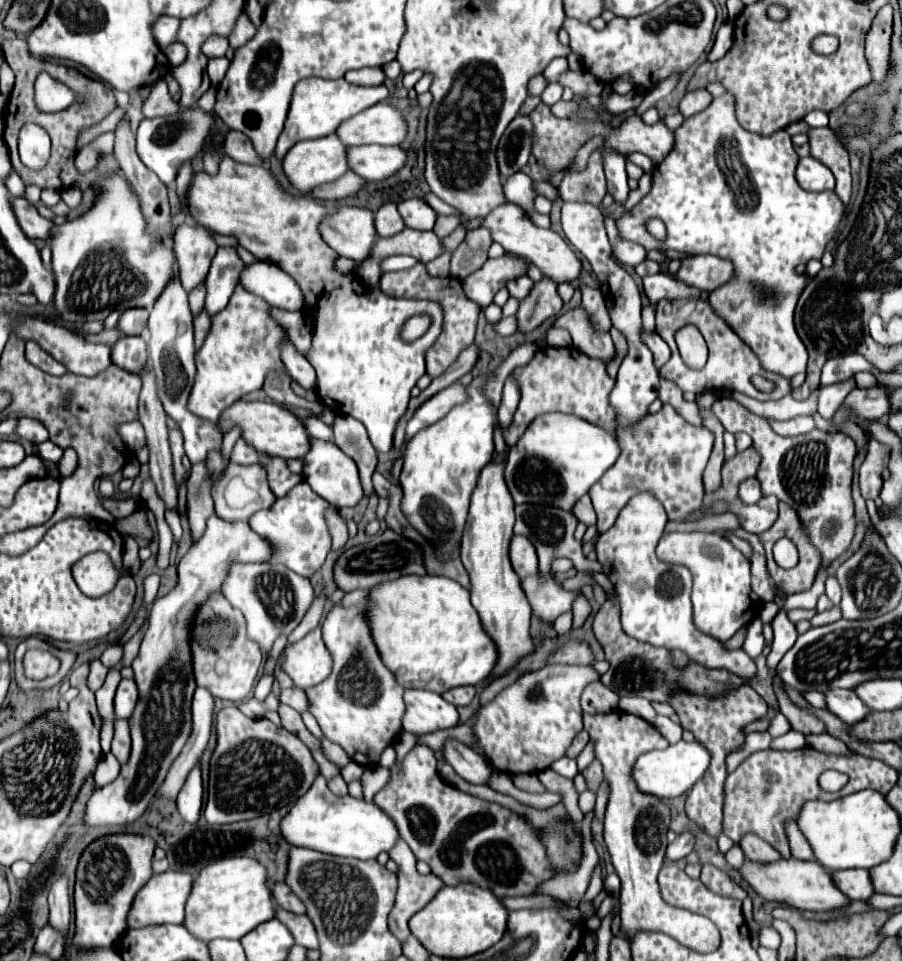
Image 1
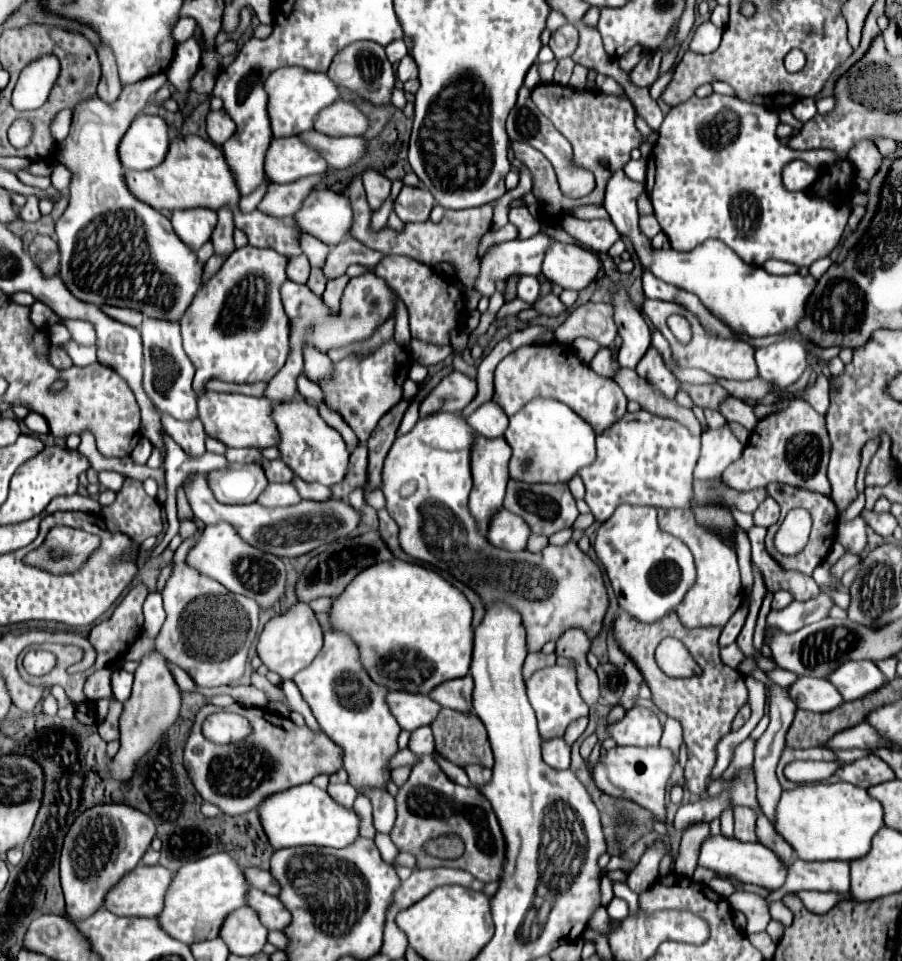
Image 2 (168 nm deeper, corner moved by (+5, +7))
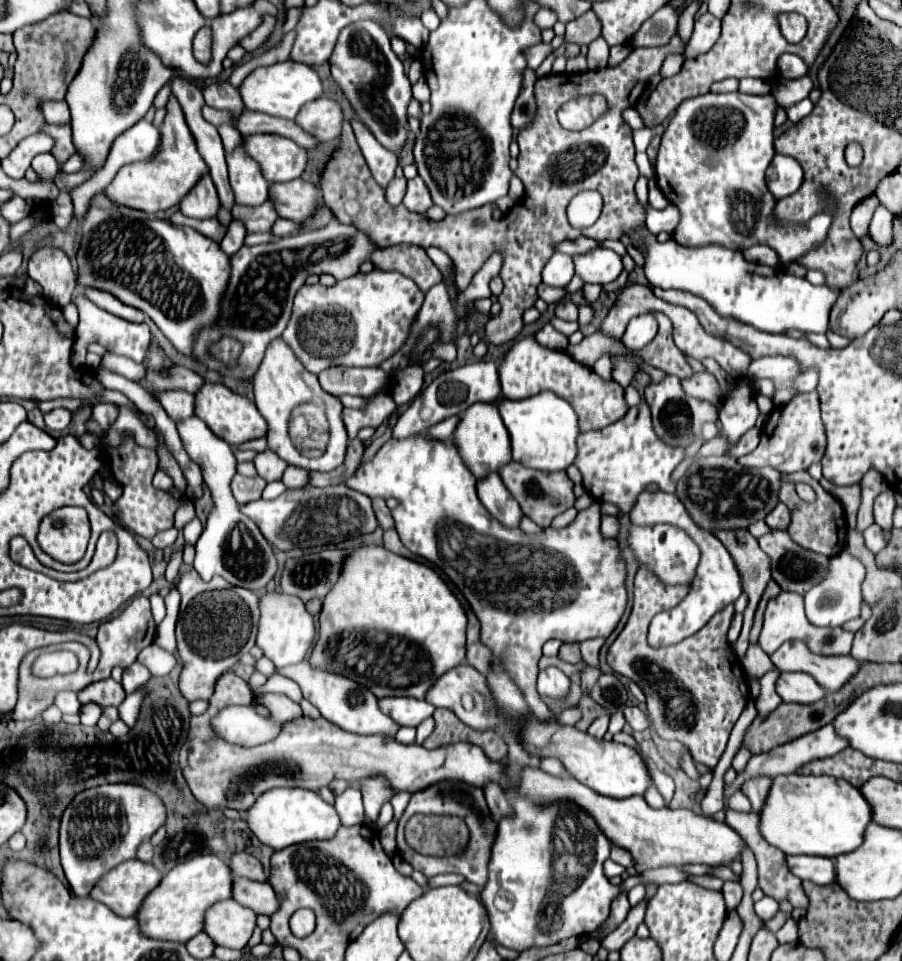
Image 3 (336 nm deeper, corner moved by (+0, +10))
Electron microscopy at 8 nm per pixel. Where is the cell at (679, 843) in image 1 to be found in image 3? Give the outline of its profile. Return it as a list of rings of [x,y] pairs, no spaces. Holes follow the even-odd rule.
[[[833,724],[829,726],[823,726],[821,730],[813,732],[813,734],[805,734],[801,738],[797,738],[797,742],[789,742],[785,746],[777,746],[769,752],[763,752],[763,754],[757,754],[757,756],[751,756],[747,768],[743,774],[739,774],[735,778],[735,782],[731,786],[725,788],[725,798],[729,798],[737,788],[741,788],[741,784],[753,776],[769,776],[769,778],[775,778],[779,774],[789,774],[789,772],[797,772],[803,764],[811,762],[811,760],[819,760],[819,758],[827,758],[827,756],[833,756],[837,752],[841,752],[843,748],[847,748],[847,742],[843,738],[839,738],[833,730]]]

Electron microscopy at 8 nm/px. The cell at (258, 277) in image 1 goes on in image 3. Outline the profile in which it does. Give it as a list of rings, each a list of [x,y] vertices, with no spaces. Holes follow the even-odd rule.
[[[377,268],[369,274],[359,272],[351,278],[339,280],[335,286],[305,284],[295,296],[293,312],[283,332],[283,340],[291,346],[303,366],[313,374],[319,374],[329,366],[379,366],[405,344],[411,324],[417,318],[417,310],[421,310],[423,298],[425,294],[411,278],[399,272],[383,272]]]

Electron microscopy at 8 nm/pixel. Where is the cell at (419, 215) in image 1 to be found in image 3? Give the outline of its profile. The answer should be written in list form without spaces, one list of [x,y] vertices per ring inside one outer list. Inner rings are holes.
[[[421,176],[409,180],[407,184],[407,194],[403,198],[403,204],[411,210],[411,212],[419,212],[419,214],[425,214],[429,206],[433,206],[431,202],[431,196],[429,196],[429,190],[425,186],[425,182],[421,180]]]

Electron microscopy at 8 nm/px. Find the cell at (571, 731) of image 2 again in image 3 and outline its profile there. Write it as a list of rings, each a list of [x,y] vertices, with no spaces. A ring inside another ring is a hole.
[[[569,708],[569,710],[565,710],[565,712],[561,712],[561,714],[557,716],[557,720],[559,720],[561,724],[565,724],[565,726],[575,726],[579,718],[581,718],[579,708]]]

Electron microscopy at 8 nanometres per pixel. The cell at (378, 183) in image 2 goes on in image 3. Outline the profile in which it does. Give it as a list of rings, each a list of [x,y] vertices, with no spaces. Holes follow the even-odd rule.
[[[353,118],[351,120],[351,126],[355,130],[355,136],[357,136],[357,142],[361,146],[361,152],[367,160],[367,166],[373,174],[373,178],[385,188],[391,178],[395,176],[395,168],[397,168],[397,158],[393,156],[393,152],[385,150],[377,140],[375,136],[357,120]]]

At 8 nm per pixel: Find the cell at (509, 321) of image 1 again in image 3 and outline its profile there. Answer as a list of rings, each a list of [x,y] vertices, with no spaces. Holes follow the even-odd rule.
[[[555,316],[552,318],[551,323],[555,329],[565,334],[567,337],[579,330],[579,324],[577,321],[569,322]]]

